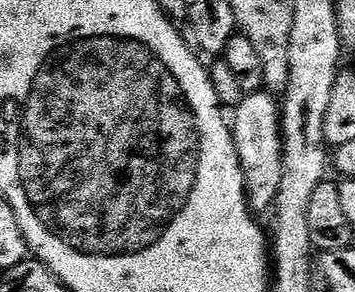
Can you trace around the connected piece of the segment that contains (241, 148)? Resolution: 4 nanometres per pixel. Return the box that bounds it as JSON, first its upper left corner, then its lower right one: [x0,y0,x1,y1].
[232,92,282,212]

